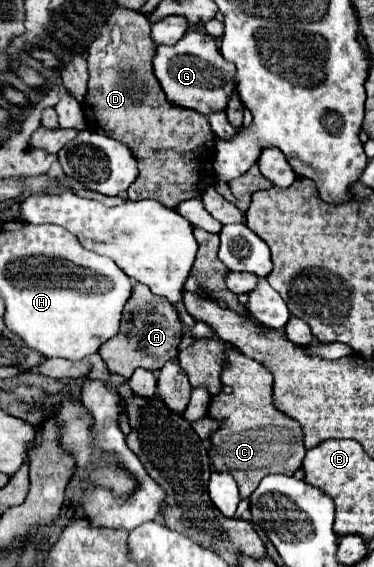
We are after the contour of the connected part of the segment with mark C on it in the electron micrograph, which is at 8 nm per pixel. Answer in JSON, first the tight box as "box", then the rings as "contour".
{"box":[208,349,306,499],"contour":[[[238,349],[228,351],[228,363],[222,371],[222,387],[230,385],[234,391],[226,395],[222,389],[212,397],[208,417],[220,423],[210,435],[210,461],[216,471],[228,471],[238,483],[240,497],[246,499],[258,487],[264,475],[282,473],[294,475],[306,455],[300,425],[288,415],[280,413],[272,403],[272,375],[258,361],[242,355]]]}

